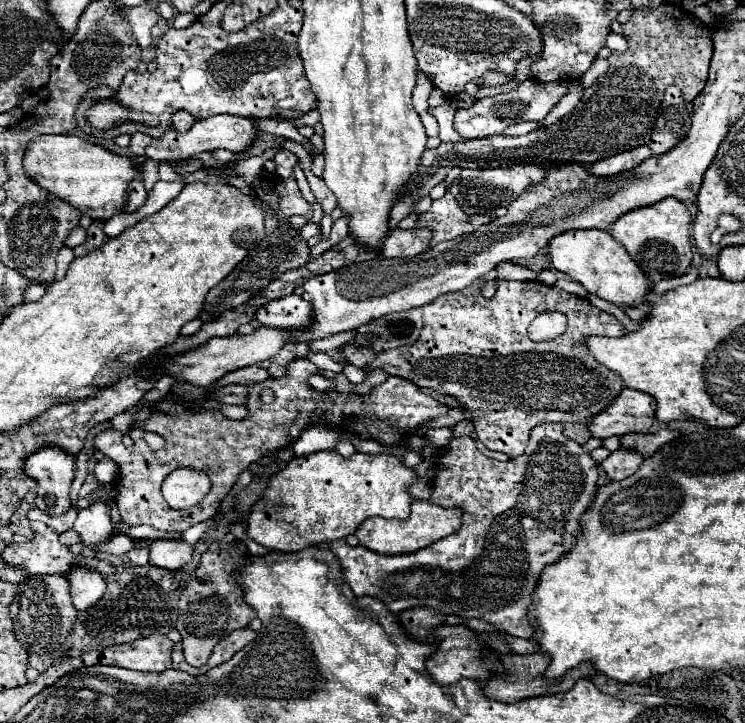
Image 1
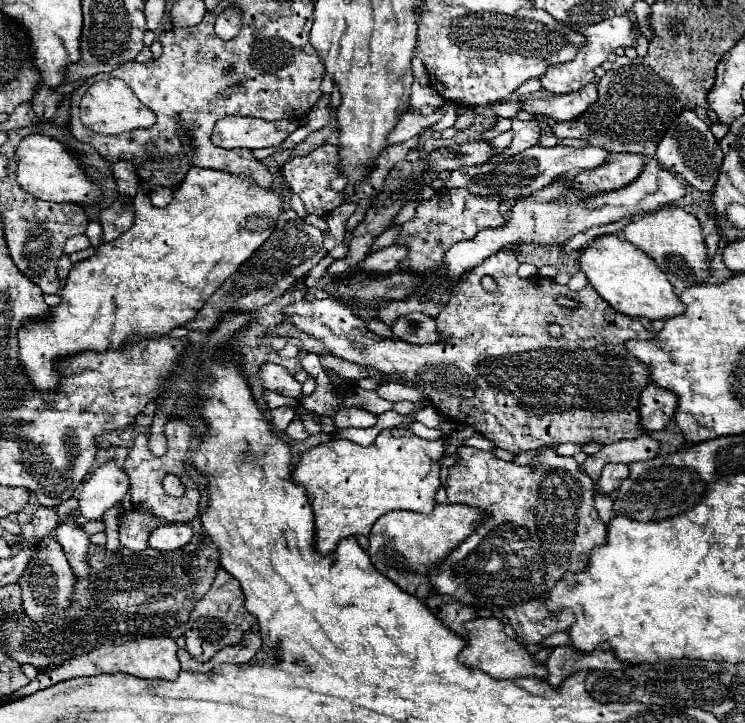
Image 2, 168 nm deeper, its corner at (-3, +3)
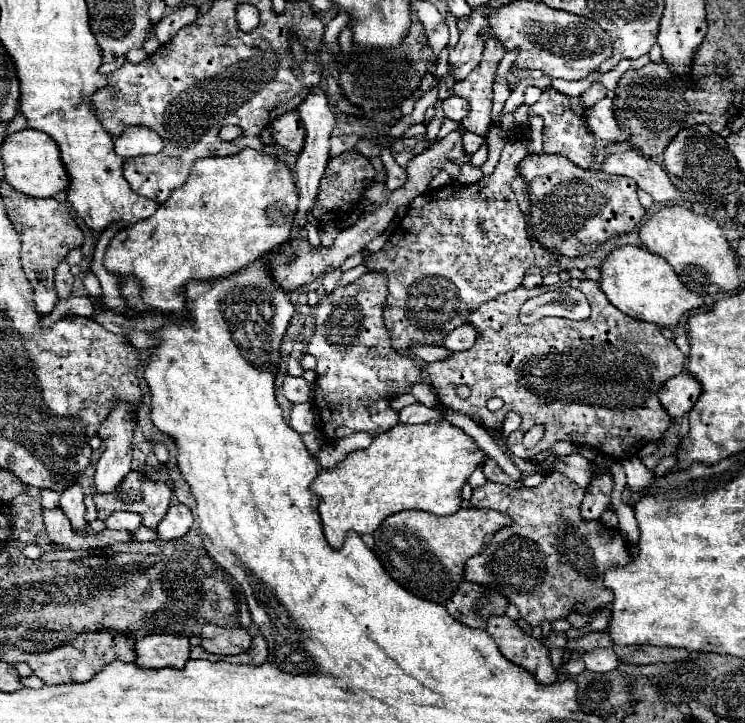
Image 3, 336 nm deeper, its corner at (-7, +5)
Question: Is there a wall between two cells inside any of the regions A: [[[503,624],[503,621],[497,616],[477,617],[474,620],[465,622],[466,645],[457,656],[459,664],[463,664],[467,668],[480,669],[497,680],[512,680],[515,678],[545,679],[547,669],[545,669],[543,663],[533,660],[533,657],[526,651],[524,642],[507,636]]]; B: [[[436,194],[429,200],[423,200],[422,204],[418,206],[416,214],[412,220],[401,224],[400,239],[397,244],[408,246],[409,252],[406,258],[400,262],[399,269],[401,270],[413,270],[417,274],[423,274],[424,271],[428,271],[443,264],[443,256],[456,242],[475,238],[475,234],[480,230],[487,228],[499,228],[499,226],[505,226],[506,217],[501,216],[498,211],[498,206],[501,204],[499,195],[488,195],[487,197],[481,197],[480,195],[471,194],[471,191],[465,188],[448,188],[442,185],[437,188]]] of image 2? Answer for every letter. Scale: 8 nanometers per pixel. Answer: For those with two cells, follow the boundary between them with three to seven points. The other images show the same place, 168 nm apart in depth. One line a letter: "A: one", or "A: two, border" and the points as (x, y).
A: one
B: one

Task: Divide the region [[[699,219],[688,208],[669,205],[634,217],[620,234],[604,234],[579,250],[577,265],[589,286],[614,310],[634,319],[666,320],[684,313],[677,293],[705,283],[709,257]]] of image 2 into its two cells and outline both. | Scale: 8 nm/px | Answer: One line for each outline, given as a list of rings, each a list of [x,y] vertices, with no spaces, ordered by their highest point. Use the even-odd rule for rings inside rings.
[[[669,205],[634,217],[622,228],[620,236],[650,256],[662,273],[666,274],[673,289],[680,293],[686,288],[705,283],[711,273],[705,237],[702,233],[699,219],[692,210]]]
[[[604,234],[594,238],[589,246],[579,250],[577,265],[579,271],[586,275],[589,286],[614,310],[625,316],[655,321],[684,313],[685,306],[666,274],[662,273],[650,256],[623,239],[620,234]]]

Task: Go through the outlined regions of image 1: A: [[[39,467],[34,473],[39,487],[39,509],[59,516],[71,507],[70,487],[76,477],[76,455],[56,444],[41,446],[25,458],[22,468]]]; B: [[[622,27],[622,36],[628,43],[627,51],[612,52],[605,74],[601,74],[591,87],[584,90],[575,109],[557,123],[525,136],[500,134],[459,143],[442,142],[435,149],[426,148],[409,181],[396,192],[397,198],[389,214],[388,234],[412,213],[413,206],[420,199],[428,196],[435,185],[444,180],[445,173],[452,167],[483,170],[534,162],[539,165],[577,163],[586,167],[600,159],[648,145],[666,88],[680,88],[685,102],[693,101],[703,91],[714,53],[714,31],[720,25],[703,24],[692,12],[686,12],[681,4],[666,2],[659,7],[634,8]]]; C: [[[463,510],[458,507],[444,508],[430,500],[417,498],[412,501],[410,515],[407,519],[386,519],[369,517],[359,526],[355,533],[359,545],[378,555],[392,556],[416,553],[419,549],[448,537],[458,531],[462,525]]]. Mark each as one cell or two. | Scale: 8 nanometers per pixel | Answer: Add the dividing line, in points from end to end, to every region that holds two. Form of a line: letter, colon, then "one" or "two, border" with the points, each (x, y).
A: one
B: one
C: one

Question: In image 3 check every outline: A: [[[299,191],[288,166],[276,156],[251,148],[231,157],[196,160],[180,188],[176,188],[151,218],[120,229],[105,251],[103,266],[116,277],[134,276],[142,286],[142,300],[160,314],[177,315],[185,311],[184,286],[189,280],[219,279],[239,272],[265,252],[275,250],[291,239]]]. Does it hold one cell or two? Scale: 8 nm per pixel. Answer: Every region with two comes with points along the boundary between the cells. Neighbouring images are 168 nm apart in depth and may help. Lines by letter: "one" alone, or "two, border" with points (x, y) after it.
A: one

